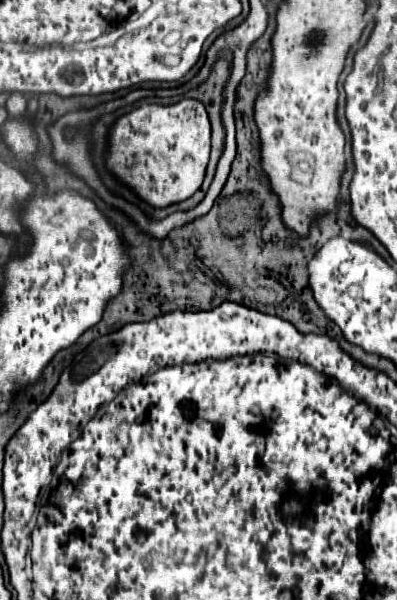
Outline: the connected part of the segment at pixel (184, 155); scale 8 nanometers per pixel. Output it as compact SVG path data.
M183 99L175 105L143 103L113 123L105 167L121 183L135 189L139 199L163 209L189 199L201 187L211 149L209 137L211 125L201 101Z

